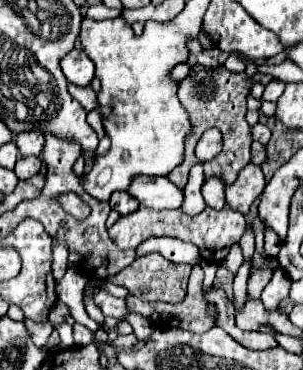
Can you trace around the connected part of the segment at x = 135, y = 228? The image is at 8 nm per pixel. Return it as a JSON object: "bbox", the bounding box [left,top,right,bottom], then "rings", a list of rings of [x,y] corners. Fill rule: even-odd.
{"bbox":[109,205,247,263],"rings":[[[225,205],[221,211],[215,211],[211,207],[205,207],[199,215],[185,215],[179,211],[153,211],[149,207],[139,207],[137,211],[119,217],[119,221],[109,229],[109,237],[115,241],[119,249],[135,249],[139,243],[143,243],[149,237],[175,237],[181,241],[195,243],[201,251],[211,251],[211,261],[221,263],[229,247],[237,243],[245,231],[247,223],[239,211],[233,211],[229,205]]]}

